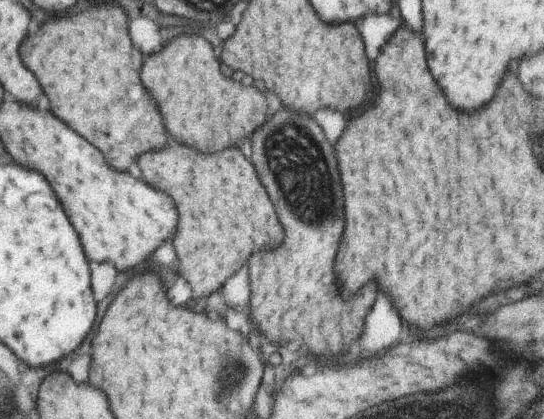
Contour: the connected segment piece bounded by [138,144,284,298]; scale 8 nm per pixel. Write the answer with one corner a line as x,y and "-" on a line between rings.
172,146
170,150
160,150
154,154
146,154
140,158
142,178
146,182
154,182
154,186
162,186
166,194
174,194
174,202
178,202
178,214
182,222
178,224
178,234
174,236
174,248
180,260
180,274
192,286
192,298
206,298
212,292
222,288
223,284
234,276
248,258
258,250
276,250
282,240
282,226
274,214
272,202
260,184
254,166
240,154
240,150
222,150
216,154
198,154
184,146

